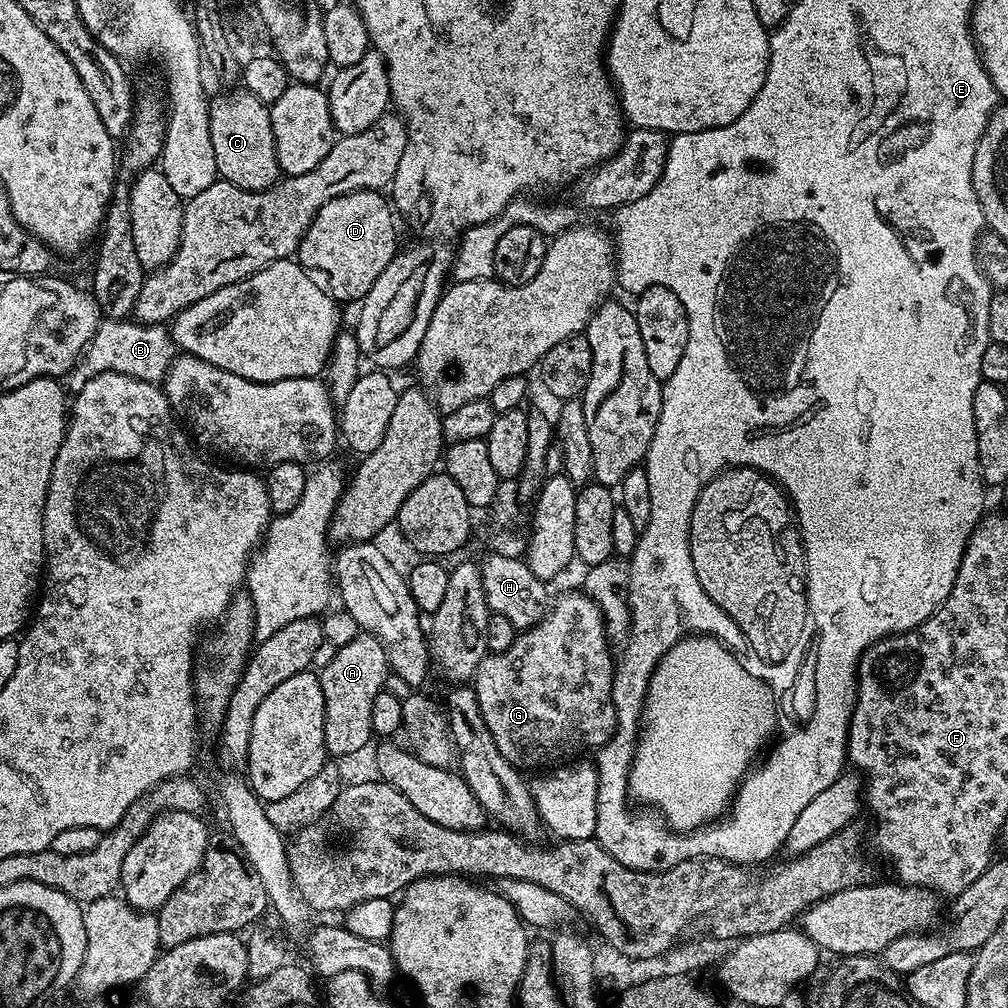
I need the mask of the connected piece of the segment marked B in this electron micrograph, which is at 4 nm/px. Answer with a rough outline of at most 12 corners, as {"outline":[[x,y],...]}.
{"outline":[[105,319],[69,373],[71,393],[91,376],[163,381],[173,359],[164,324]]}

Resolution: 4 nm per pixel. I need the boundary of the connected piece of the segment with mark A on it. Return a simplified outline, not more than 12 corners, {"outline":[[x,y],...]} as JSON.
{"outline":[[361,634],[319,669],[324,750],[352,756],[374,740],[386,650]]}

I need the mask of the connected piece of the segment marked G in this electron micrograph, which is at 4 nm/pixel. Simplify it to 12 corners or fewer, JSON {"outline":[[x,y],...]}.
{"outline":[[564,592],[474,687],[502,758],[551,769],[616,729],[602,610]]}

